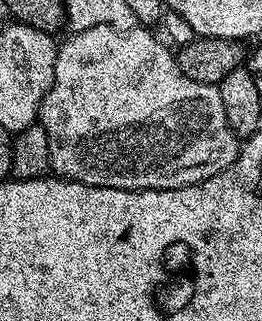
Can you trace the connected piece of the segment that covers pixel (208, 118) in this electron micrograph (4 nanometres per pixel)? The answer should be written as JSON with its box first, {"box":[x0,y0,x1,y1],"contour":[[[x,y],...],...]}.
{"box":[38,25,238,189],"contour":[[[95,25],[89,29],[73,32],[63,42],[59,42],[54,63],[54,81],[50,91],[40,104],[38,124],[46,131],[46,143],[50,143],[51,172],[67,181],[77,181],[83,185],[93,185],[103,189],[181,189],[187,185],[201,185],[215,173],[236,162],[238,138],[235,131],[228,126],[226,107],[222,107],[222,95],[215,85],[198,83],[180,70],[176,62],[176,53],[168,50],[154,34],[151,28],[137,27],[127,31],[111,29],[109,25]]]}

